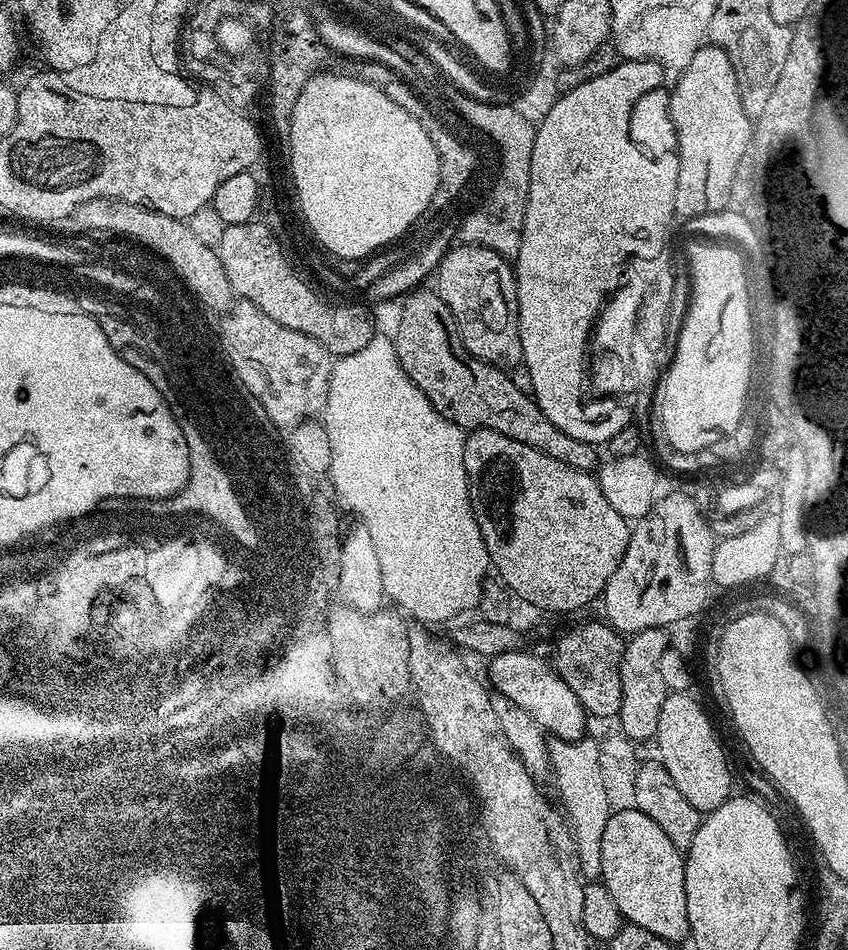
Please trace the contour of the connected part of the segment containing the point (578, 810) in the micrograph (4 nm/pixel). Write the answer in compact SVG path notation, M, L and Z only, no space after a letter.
M589 738L578 740L549 739L548 754L551 775L556 775L556 788L560 791L563 811L571 826L574 826L576 859L578 867L585 877L596 878L600 874L600 843L602 830L614 811L614 805L608 801L608 790L604 786L606 777L600 769L600 744Z

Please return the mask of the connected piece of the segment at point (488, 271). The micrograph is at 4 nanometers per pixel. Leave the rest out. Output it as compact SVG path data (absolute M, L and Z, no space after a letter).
M460 242L450 247L440 260L434 280L440 283L440 296L450 306L450 314L454 314L456 328L470 355L505 370L523 361L516 274L505 257L489 248Z

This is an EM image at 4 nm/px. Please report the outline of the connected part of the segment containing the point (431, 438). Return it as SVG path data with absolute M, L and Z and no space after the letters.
M373 335L366 346L362 346L364 352L364 388L362 388L362 410L360 410L360 420L322 420L324 429L330 438L330 484L337 497L342 501L343 507L356 515L359 523L362 523L370 530L370 535L374 540L375 549L378 550L378 566L382 568L383 585L385 594L389 601L393 600L395 607L401 613L407 614L413 621L424 626L432 624L444 624L447 620L452 620L455 616L460 616L463 612L475 609L480 602L480 595L484 589L484 582L490 572L490 561L486 542L482 538L482 530L478 530L478 522L474 518L472 509L472 499L468 493L468 475L464 465L464 437L465 429L459 428L451 420L447 420L418 390L418 386L402 370L402 362L398 362L396 345L391 339L380 335Z

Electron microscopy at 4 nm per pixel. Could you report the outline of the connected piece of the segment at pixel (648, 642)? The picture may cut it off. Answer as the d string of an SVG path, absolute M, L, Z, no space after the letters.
M647 628L633 633L625 643L623 660L620 663L620 681L622 682L622 706L616 718L620 720L621 733L632 742L651 741L657 732L658 719L662 704L667 696L665 682L661 678L661 660L668 647L665 631L661 628Z

